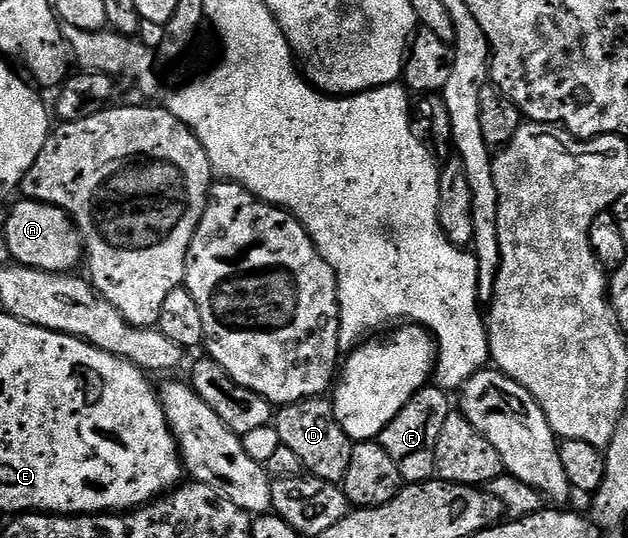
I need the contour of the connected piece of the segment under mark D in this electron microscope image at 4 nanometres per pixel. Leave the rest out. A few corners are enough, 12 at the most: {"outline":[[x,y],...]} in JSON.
{"outline":[[331,398],[275,412],[280,446],[311,478],[343,484],[354,440]]}

